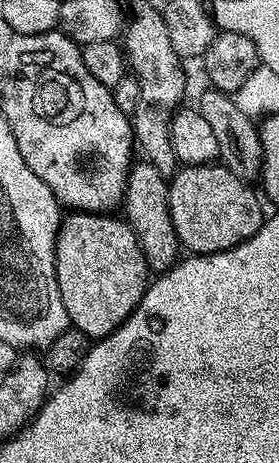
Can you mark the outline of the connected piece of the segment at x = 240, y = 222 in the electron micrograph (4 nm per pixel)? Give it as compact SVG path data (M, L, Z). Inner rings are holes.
M222 165L182 166L169 179L169 212L182 248L193 255L214 255L252 237L261 228L263 214L262 200L249 187Z

